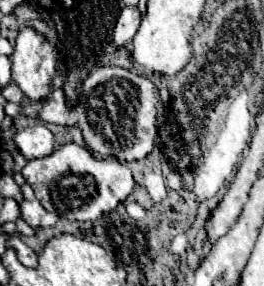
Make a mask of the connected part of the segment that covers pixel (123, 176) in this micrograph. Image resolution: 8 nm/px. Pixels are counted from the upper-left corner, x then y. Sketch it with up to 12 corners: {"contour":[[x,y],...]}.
{"contour":[[75,142],[21,172],[47,212],[97,220],[131,170]]}

